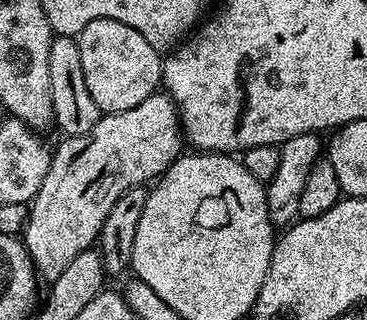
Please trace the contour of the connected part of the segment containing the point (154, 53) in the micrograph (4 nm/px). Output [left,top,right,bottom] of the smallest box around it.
[77,19,163,114]

